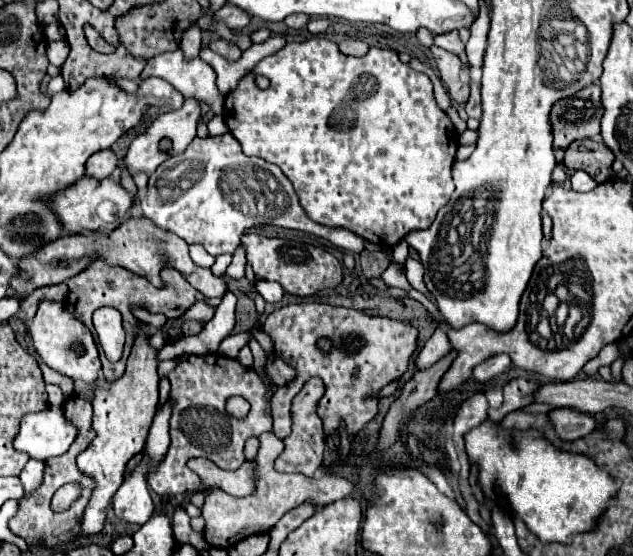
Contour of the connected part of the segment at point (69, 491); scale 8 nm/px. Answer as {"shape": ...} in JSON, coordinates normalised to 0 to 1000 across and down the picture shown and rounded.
{"shape":[[[103,872],[93,887],[87,887],[87,901],[81,901],[81,908],[87,908],[87,915],[106,915],[106,908],[118,897],[118,887],[125,887],[122,872]]]}

